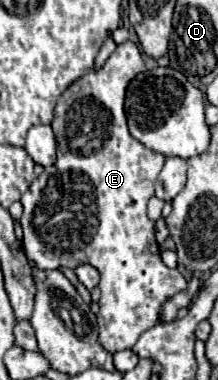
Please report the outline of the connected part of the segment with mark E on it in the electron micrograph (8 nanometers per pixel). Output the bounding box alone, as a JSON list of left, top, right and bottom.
[21,40,187,354]

